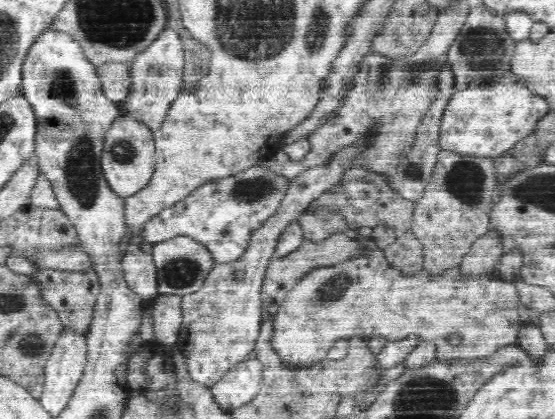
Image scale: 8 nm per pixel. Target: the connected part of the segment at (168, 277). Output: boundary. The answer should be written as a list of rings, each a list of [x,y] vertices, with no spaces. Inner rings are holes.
[[[178,235],[170,240],[155,243],[151,253],[157,272],[156,296],[160,294],[184,295],[200,290],[216,263],[212,251],[198,239],[188,235]]]

